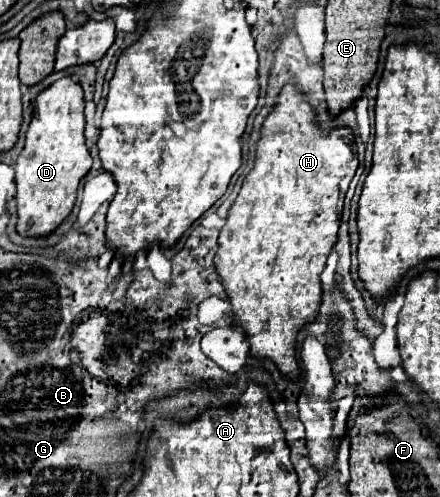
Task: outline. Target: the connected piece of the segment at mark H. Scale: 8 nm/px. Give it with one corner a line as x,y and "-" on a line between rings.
286,84
278,96
276,110
270,112
262,126
262,136
256,148
256,164
244,178
240,194
228,212
214,258
216,272
232,304
234,322
242,326
250,344
250,354
256,358
270,358
286,380
300,378
296,334
304,324
316,320
318,306
322,302
320,274
338,240
344,196
358,168
350,128
332,130
328,136
324,136
324,130
320,130
314,116
314,108
306,102
304,94
300,94
294,84

